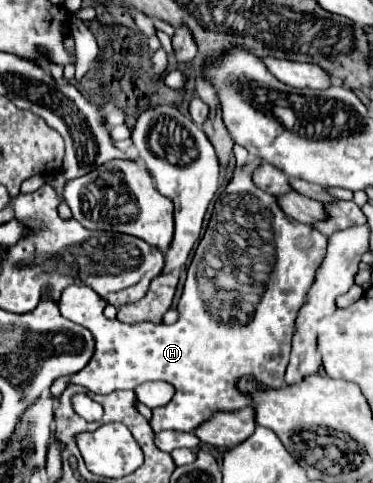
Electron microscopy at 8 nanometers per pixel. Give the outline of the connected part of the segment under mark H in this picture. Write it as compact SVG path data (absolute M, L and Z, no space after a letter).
M253 158L243 168L235 168L229 184L219 194L205 236L201 238L193 262L187 270L187 282L179 300L179 320L173 326L159 326L153 322L125 324L103 316L105 300L91 288L69 286L61 294L59 310L61 316L89 328L97 340L93 360L75 376L73 384L81 384L91 392L105 394L113 390L135 390L139 384L149 380L163 380L175 388L175 396L167 406L153 410L151 428L193 432L197 426L207 422L215 412L231 412L251 404L251 396L237 390L237 382L243 376L251 376L257 382L257 390L281 388L283 374L289 362L289 344L293 336L293 324L297 308L305 302L305 292L313 282L313 272L321 264L327 248L327 236L289 218L277 204L273 194L263 192L251 180L261 160Z

